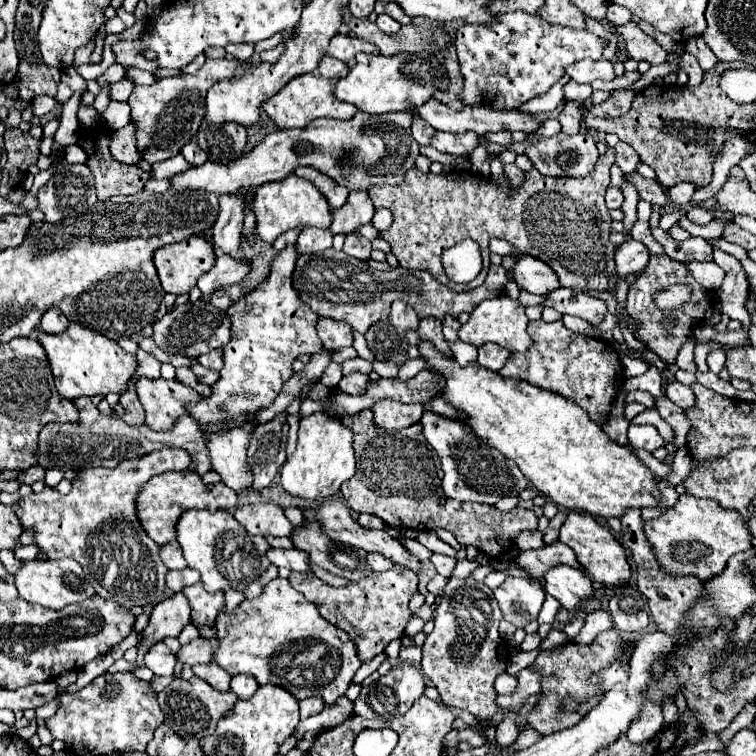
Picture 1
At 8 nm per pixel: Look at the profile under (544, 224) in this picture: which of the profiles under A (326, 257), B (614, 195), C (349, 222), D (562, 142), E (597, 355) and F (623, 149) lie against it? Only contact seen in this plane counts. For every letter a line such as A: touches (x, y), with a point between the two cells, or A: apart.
A: touches (443, 283)
B: touches (604, 198)
C: touches (371, 200)
D: touches (566, 176)
E: apart
F: touches (614, 155)

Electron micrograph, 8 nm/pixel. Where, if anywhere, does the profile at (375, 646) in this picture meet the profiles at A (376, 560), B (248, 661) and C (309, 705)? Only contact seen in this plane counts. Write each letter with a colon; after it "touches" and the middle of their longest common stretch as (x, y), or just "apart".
A: touches (383, 571)
B: touches (326, 619)
C: apart

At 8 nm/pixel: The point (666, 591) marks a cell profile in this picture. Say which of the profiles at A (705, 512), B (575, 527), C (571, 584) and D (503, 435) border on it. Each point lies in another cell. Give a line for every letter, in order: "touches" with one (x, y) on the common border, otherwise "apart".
A: touches (659, 564)
B: touches (627, 554)
C: apart
D: touches (626, 511)

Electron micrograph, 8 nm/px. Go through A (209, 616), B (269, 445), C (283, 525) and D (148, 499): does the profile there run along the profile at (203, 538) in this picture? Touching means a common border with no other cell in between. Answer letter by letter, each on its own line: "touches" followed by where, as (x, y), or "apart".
A: touches (208, 591)
B: apart
C: touches (244, 527)
D: touches (197, 508)

